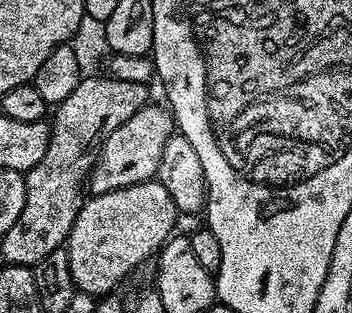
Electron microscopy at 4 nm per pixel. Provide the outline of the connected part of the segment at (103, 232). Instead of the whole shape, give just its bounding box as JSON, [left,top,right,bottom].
[64,179,180,295]

